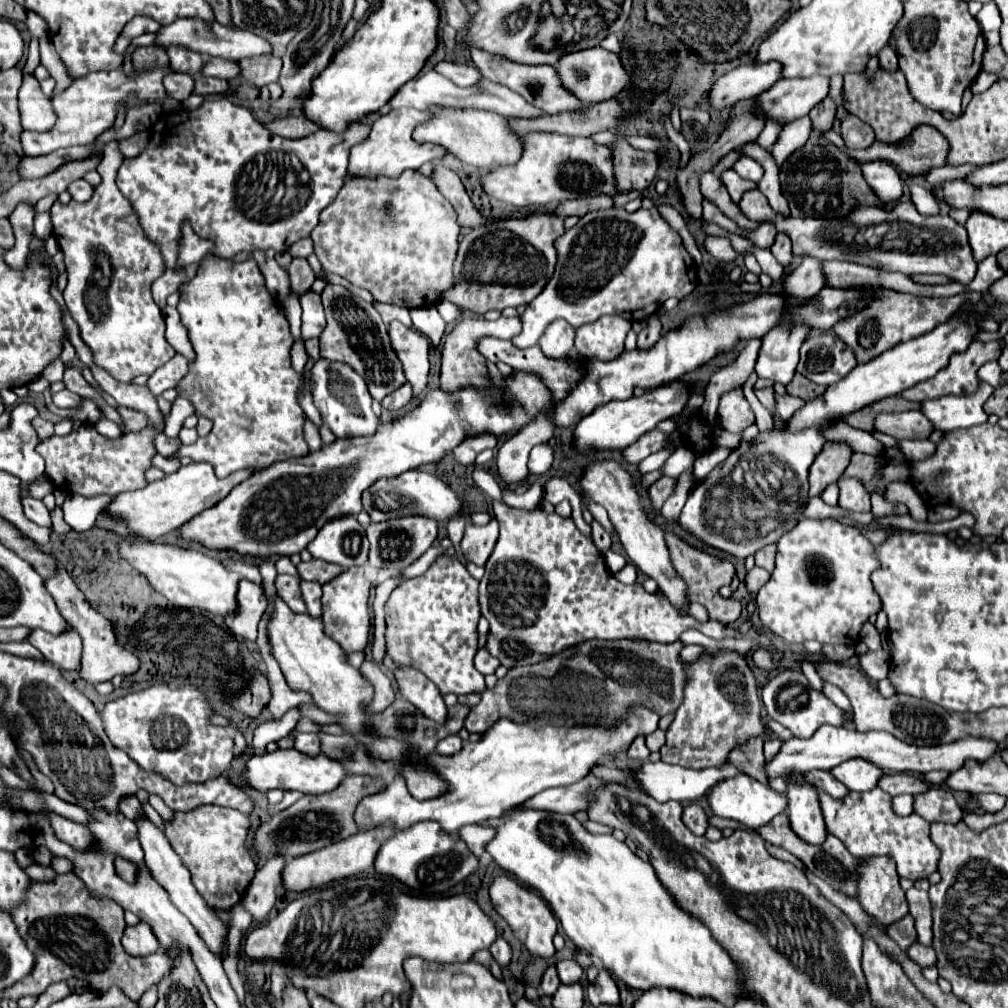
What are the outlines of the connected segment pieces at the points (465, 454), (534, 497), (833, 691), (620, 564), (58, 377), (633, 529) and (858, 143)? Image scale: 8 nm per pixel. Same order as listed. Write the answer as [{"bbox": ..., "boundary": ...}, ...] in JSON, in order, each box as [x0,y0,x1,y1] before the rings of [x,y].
[{"bbox":[453,433,499,465],"boundary":[[[485,433],[485,437],[475,437],[475,441],[463,441],[457,449],[453,449],[453,457],[463,465],[473,465],[477,453],[483,449],[495,449],[498,439],[499,437],[489,437]]]},{"bbox":[503,483,543,509],"boundary":[[[533,483],[525,493],[517,495],[511,489],[503,489],[503,501],[511,507],[519,507],[519,509],[537,509],[539,501],[543,497],[543,487],[539,483]]]},{"bbox":[823,685,853,717],"boundary":[[[825,685],[825,689],[823,689],[823,693],[839,707],[839,709],[843,709],[849,717],[853,717],[853,711],[851,711],[851,703],[849,703],[849,699],[845,697],[845,693],[841,693],[841,689],[837,689],[835,685]]]},{"bbox":[605,549,627,573],"boundary":[[[611,549],[605,553],[605,563],[607,563],[607,567],[609,567],[611,573],[617,573],[619,569],[623,569],[627,565],[625,557],[619,555],[619,553],[613,553]]]},{"bbox":[41,357,65,384],"boundary":[[[58,357],[44,369],[41,377],[46,379],[50,384],[53,384],[63,380],[64,371],[65,365],[60,360],[60,357]]]},{"bbox":[579,459,689,613],"boundary":[[[607,459],[601,463],[591,463],[583,471],[579,487],[581,487],[581,495],[585,497],[585,501],[599,503],[607,509],[609,519],[611,519],[629,559],[633,561],[633,565],[637,565],[645,575],[655,579],[659,589],[671,601],[671,605],[675,605],[675,609],[685,613],[683,607],[689,603],[689,599],[685,597],[685,583],[681,581],[681,577],[677,577],[677,573],[673,573],[673,565],[669,565],[669,551],[665,549],[663,529],[659,525],[655,525],[649,519],[649,515],[645,513],[645,509],[641,505],[641,495],[637,491],[637,485],[633,483],[631,473],[613,459]]]},{"bbox":[841,115,875,149],"boundary":[[[845,115],[841,119],[841,137],[847,149],[865,149],[875,141],[873,129],[855,115]]]}]

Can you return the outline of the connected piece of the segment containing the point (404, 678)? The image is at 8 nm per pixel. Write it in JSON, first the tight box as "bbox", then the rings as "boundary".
{"bbox":[395,665,458,723],"boundary":[[[399,665],[395,669],[395,679],[399,683],[401,695],[413,703],[427,719],[441,723],[447,717],[447,707],[458,703],[458,697],[453,694],[447,694],[441,697],[439,689],[417,669],[413,667],[403,667]]]}

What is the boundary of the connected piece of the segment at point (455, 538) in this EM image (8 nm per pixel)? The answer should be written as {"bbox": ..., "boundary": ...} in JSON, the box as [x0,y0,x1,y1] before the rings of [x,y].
{"bbox":[447,515,466,558],"boundary":[[[464,515],[452,518],[447,525],[448,537],[453,543],[458,558],[459,555],[463,555],[461,553],[460,542],[464,535],[465,525],[466,525],[466,519]]]}

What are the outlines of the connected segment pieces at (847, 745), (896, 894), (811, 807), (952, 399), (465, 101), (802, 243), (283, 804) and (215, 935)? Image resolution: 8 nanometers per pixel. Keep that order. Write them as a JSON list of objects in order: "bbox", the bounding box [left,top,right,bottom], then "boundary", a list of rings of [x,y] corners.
[{"bbox":[765,725,997,779],"boundary":[[[823,725],[821,729],[817,729],[817,733],[809,741],[801,741],[801,739],[783,741],[779,753],[765,763],[765,773],[767,777],[787,779],[791,773],[807,773],[813,769],[829,771],[855,757],[865,757],[867,761],[881,765],[881,769],[885,769],[887,773],[929,773],[935,769],[953,773],[961,769],[969,759],[987,761],[995,753],[997,753],[997,741],[985,739],[985,737],[963,737],[961,741],[953,741],[947,745],[917,747],[917,745],[907,745],[903,741],[897,741],[897,737],[893,737],[891,733],[881,733],[881,731],[857,733],[855,729]]]},{"bbox":[859,857,909,925],"boundary":[[[889,857],[863,859],[859,867],[859,903],[883,925],[891,925],[909,913],[905,891]]]},{"bbox":[787,785,827,845],"boundary":[[[803,785],[799,789],[789,787],[787,799],[789,799],[787,809],[789,825],[797,833],[797,837],[809,845],[823,845],[827,831],[821,817],[821,807],[817,805],[817,793],[813,791],[813,785]]]},{"bbox":[921,381,993,431],"boundary":[[[979,381],[979,387],[971,395],[949,395],[933,401],[921,403],[921,413],[929,417],[933,429],[953,431],[953,429],[969,429],[987,421],[987,413],[983,411],[983,403],[991,397],[993,387],[985,381]]]},{"bbox":[389,71,541,117],"boundary":[[[429,71],[421,77],[415,77],[411,81],[407,81],[391,99],[389,99],[391,109],[401,109],[401,107],[413,107],[413,109],[429,109],[429,107],[449,107],[449,109],[483,109],[483,111],[493,111],[505,117],[537,117],[537,113],[541,113],[541,109],[529,105],[527,101],[523,101],[521,95],[513,93],[511,89],[505,89],[485,77],[479,79],[477,85],[473,87],[457,87],[453,85],[449,79],[441,77],[435,71]]]},{"bbox":[739,189,977,283],"boundary":[[[753,189],[743,193],[739,207],[751,221],[773,219],[779,231],[791,237],[795,255],[813,255],[821,261],[853,261],[873,269],[899,271],[905,275],[941,273],[959,283],[969,283],[977,273],[977,261],[967,241],[965,227],[949,215],[919,215],[911,201],[897,203],[893,211],[857,205],[849,215],[839,219],[785,219],[771,209],[767,197],[759,189]]]},{"bbox":[268,791,303,817],"boundary":[[[286,791],[284,792],[282,801],[277,805],[275,805],[275,807],[272,810],[268,811],[268,814],[270,815],[270,817],[272,817],[273,815],[281,812],[287,807],[290,807],[302,797],[303,797],[303,794],[301,792]]]},{"bbox":[137,817,227,955],"boundary":[[[147,817],[141,819],[137,823],[137,827],[139,827],[139,841],[141,841],[141,847],[145,851],[145,863],[149,865],[149,869],[153,869],[153,879],[169,893],[171,903],[191,921],[191,925],[197,929],[199,937],[207,941],[209,949],[213,949],[217,955],[221,955],[221,945],[223,945],[223,939],[227,937],[227,929],[225,929],[223,921],[213,911],[207,909],[207,903],[203,901],[203,897],[193,887],[189,871],[181,865],[181,859],[177,857],[177,853],[173,853],[167,837]]]}]

